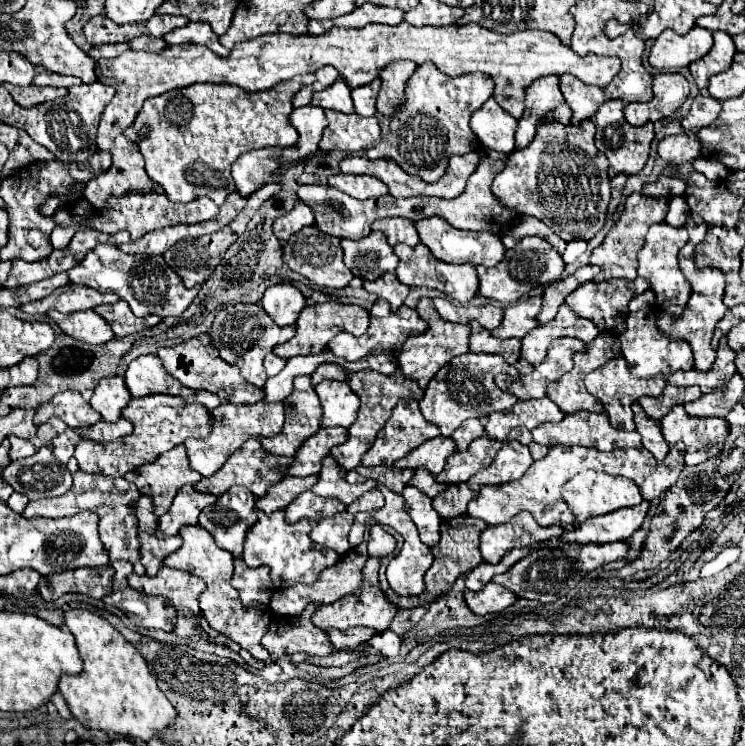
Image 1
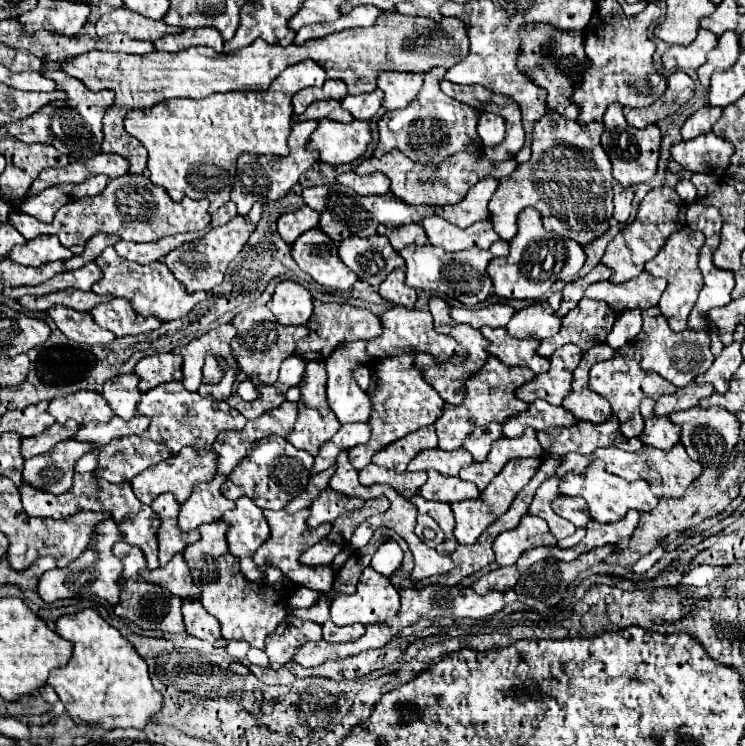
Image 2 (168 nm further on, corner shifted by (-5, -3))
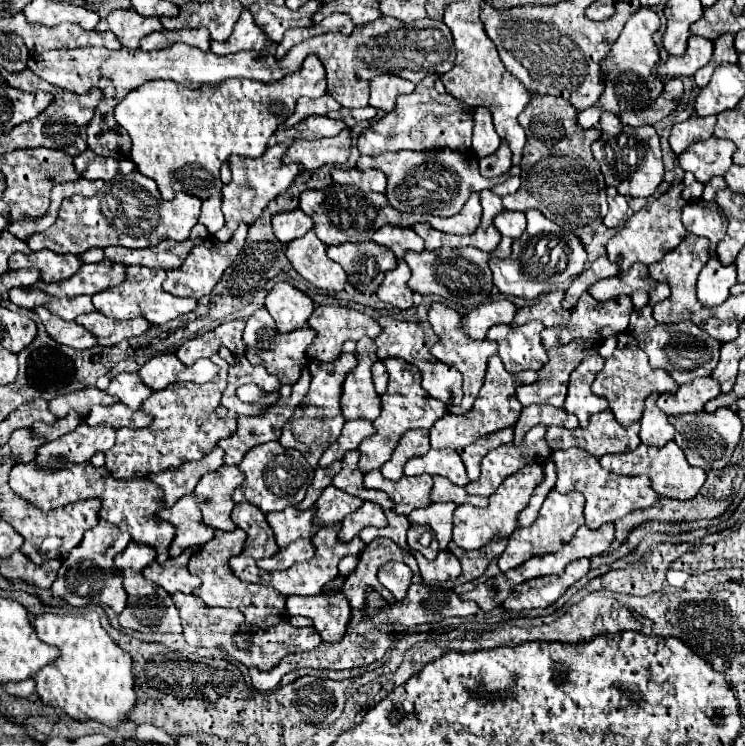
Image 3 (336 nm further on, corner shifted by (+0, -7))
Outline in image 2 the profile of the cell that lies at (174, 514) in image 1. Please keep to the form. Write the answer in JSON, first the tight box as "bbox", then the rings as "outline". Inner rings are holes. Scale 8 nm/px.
{"bbox":[178,476,234,530],"outline":[[[214,476],[210,482],[200,482],[194,486],[192,496],[182,504],[178,516],[182,530],[194,530],[206,522],[218,522],[226,510],[234,508],[234,502],[220,492],[224,482],[224,476]]]}

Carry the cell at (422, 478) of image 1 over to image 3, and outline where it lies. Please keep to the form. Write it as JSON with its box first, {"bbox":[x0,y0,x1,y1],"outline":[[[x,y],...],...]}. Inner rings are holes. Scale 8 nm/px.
{"bbox":[431,476,489,508],"outline":[[[433,476],[433,488],[431,488],[431,502],[455,502],[455,504],[473,504],[479,508],[485,508],[489,504],[483,496],[471,496],[463,488],[453,486],[447,478]]]}

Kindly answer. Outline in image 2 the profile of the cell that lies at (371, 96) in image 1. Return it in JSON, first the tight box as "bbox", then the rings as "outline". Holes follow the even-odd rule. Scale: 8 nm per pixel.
{"bbox":[342,90,382,120],"outline":[[[374,90],[370,94],[358,94],[358,96],[346,96],[342,100],[342,108],[350,112],[356,120],[370,120],[378,108],[382,106],[382,90]]]}

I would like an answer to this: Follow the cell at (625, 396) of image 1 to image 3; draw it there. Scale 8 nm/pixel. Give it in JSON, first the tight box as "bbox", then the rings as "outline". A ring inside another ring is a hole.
{"bbox":[591,332,677,428],"outline":[[[623,332],[623,334],[619,334],[619,344],[617,344],[615,352],[609,358],[605,358],[605,368],[597,374],[591,390],[597,396],[607,398],[609,408],[615,414],[617,422],[621,422],[621,426],[629,428],[633,422],[637,422],[641,418],[643,400],[649,394],[653,394],[653,392],[671,394],[673,390],[677,390],[677,382],[673,382],[673,378],[669,378],[669,374],[665,374],[665,370],[651,368],[647,362],[647,356],[637,348],[637,342],[631,338],[631,334]]]}

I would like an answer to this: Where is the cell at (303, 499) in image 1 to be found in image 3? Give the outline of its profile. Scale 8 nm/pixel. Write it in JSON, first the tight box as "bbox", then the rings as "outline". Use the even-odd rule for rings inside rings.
{"bbox":[315,486,363,526],"outline":[[[327,486],[323,494],[319,496],[315,508],[315,524],[329,526],[335,522],[343,522],[347,514],[353,514],[363,504],[361,498],[345,494],[343,490],[337,490],[335,486]]]}

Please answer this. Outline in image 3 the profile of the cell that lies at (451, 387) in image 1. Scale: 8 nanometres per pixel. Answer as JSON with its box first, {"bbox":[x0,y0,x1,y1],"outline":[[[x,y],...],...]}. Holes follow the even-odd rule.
{"bbox":[431,354,537,450],"outline":[[[495,354],[489,358],[489,366],[487,366],[487,374],[485,374],[485,384],[479,390],[479,396],[473,404],[473,408],[469,410],[469,414],[465,416],[453,416],[453,414],[445,414],[441,420],[437,420],[431,426],[431,448],[451,448],[451,450],[461,450],[467,444],[473,444],[479,436],[503,430],[505,426],[513,426],[523,410],[521,402],[515,396],[517,386],[523,384],[531,384],[537,380],[537,372],[517,372],[511,374],[503,368],[501,358]]]}

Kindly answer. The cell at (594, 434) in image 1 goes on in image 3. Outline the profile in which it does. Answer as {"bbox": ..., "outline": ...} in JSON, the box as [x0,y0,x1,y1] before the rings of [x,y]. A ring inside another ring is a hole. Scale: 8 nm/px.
{"bbox":[545,410,639,458],"outline":[[[611,410],[601,412],[597,418],[593,416],[589,420],[587,428],[575,428],[565,430],[559,426],[549,426],[545,440],[555,450],[569,450],[573,446],[579,446],[581,450],[591,452],[593,456],[601,458],[603,454],[615,454],[615,452],[631,452],[639,446],[639,426],[623,428],[611,414]]]}

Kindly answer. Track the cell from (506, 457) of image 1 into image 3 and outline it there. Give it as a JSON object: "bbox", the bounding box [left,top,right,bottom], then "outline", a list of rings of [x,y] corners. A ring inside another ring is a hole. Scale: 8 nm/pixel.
{"bbox":[453,464,543,550],"outline":[[[529,464],[529,466],[521,468],[517,474],[505,478],[505,482],[501,482],[501,486],[493,492],[493,496],[489,496],[487,508],[475,508],[471,504],[457,506],[457,510],[453,514],[453,540],[455,540],[455,544],[465,550],[477,550],[477,548],[489,544],[491,540],[495,540],[495,536],[497,538],[509,536],[517,528],[517,512],[527,506],[535,486],[541,480],[543,480],[543,468],[539,464]]]}

